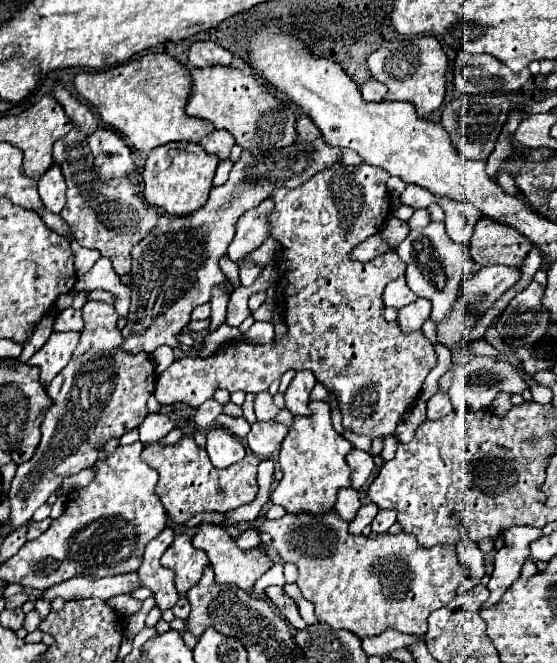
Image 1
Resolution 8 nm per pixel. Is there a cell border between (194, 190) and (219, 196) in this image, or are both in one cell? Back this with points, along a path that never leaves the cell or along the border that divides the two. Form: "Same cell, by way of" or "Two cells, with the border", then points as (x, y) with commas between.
Two cells, with the border (164, 215), (182, 216), (198, 210), (205, 204), (209, 192), (214, 186)

